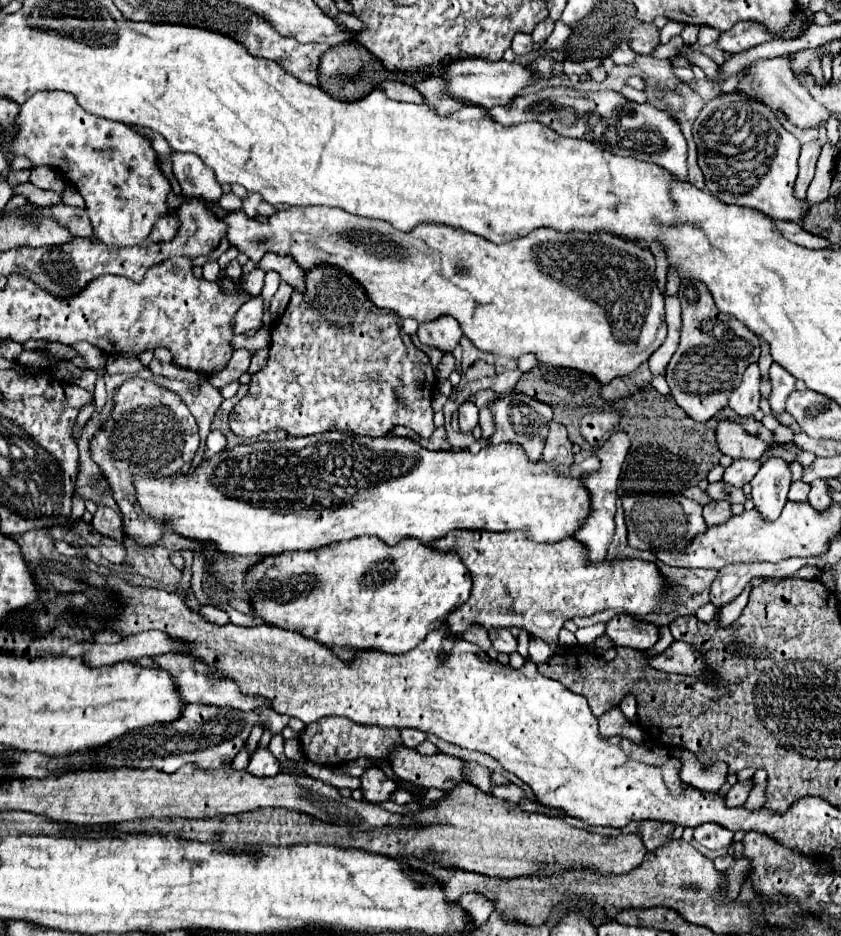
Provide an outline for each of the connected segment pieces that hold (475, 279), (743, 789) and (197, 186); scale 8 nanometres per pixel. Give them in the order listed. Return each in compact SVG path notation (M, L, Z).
M323 206L279 210L269 216L267 224L239 210L229 212L223 222L227 224L229 242L255 262L271 250L291 254L303 270L319 262L333 264L359 280L377 308L393 310L401 318L413 316L417 322L449 314L479 350L509 358L533 352L541 364L577 368L595 376L601 384L631 374L667 336L663 294L655 284L655 258L651 250L617 236L585 232L563 234L539 228L507 244L493 244L481 236L439 224L421 224L411 232L399 232L383 220L369 220L343 212L341 208Z
M737 782L737 784L727 792L727 796L725 796L727 806L741 806L741 804L747 800L747 794L749 794L751 788L753 788L753 782L749 782L749 784Z
M173 152L173 174L183 196L207 196L207 200L217 202L223 194L211 168L207 168L197 156Z

